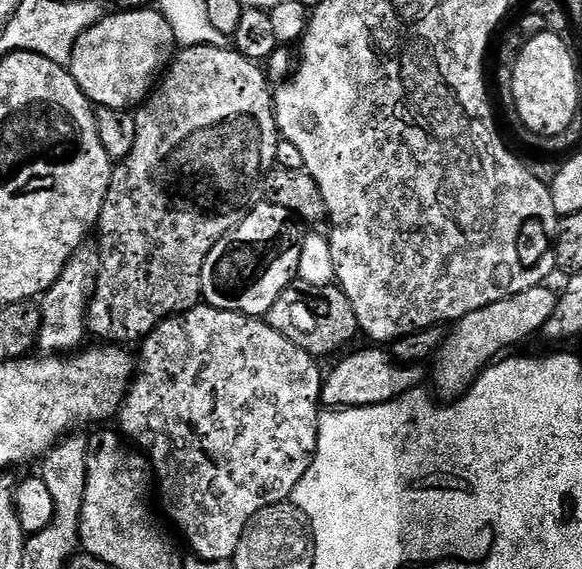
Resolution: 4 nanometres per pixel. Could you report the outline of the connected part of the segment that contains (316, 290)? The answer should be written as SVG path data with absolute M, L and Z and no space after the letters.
M307 282L291 284L276 300L276 304L272 304L268 321L272 328L276 328L276 332L280 332L285 338L292 340L292 344L314 355L318 360L322 360L325 354L337 355L343 348L349 347L351 345L349 342L360 334L356 312L352 312L352 300L348 300L342 287L337 284L328 286L313 286Z

